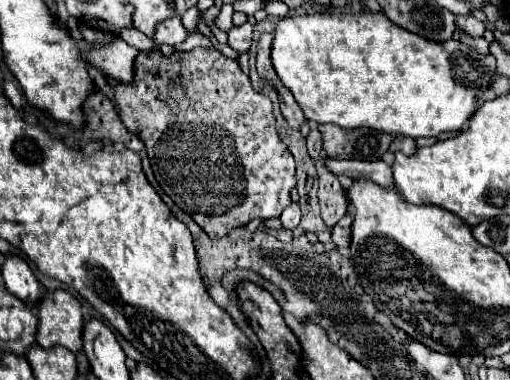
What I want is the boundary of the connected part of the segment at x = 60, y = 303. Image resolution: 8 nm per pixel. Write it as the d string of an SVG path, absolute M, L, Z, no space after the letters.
M67 291L47 293L39 305L39 331L37 343L41 347L61 345L73 353L83 351L85 317L81 303Z

